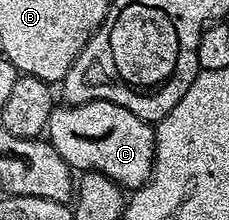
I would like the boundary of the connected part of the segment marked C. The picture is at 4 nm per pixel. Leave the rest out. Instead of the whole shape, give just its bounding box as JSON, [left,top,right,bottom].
[46,101,156,191]

